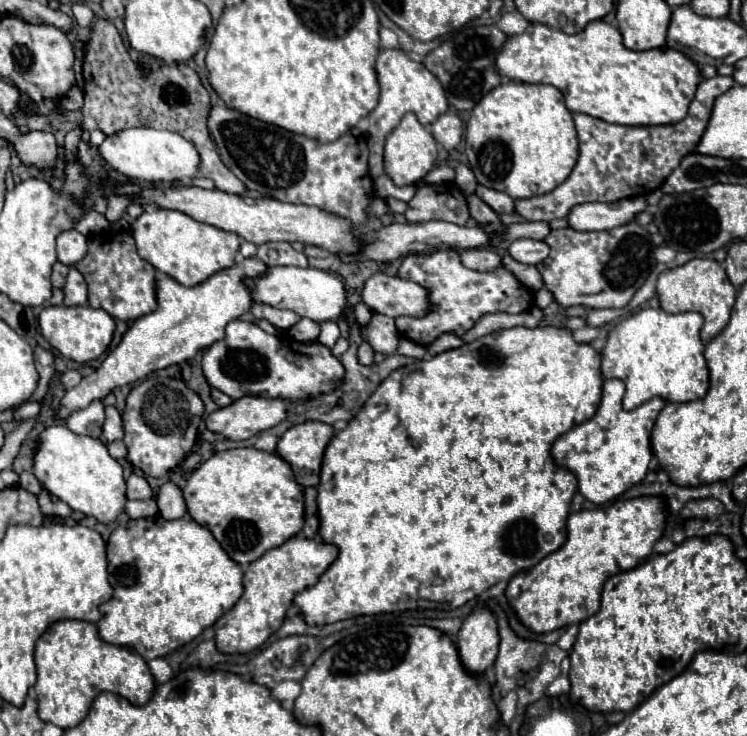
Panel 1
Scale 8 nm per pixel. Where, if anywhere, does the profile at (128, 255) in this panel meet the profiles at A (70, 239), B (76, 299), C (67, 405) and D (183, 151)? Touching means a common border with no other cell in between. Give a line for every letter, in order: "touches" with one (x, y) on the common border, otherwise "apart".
A: touches (84, 253)
B: touches (85, 283)
C: touches (155, 299)
D: apart

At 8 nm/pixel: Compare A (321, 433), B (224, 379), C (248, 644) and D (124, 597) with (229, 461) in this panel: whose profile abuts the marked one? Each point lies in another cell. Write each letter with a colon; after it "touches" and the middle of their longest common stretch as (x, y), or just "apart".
A: touches (291, 468)
B: apart
C: touches (273, 547)
D: touches (216, 539)

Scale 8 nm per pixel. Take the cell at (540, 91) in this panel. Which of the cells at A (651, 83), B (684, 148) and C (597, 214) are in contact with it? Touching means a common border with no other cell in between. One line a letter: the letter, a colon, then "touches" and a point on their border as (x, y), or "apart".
A: touches (544, 83)
B: touches (571, 170)
C: apart

